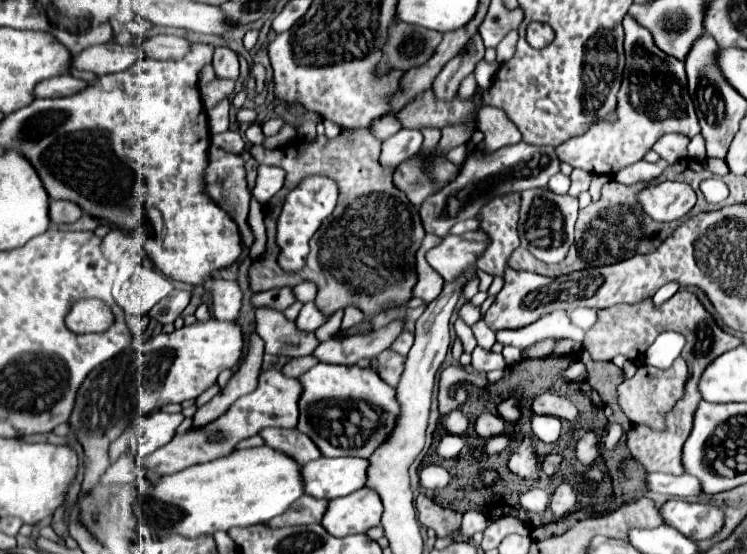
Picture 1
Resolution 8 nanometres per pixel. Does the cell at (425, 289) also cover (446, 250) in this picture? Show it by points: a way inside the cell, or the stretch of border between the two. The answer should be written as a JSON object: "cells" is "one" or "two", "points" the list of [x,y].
{"cells":"two","points":[[441,237],[440,244],[426,254],[426,260],[432,267],[432,270],[435,270],[442,277],[445,284]]}

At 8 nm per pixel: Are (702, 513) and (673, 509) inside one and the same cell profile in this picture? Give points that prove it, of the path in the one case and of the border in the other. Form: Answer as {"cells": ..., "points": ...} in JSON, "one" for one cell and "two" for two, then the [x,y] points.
{"cells":"one","points":[[688,512]]}

